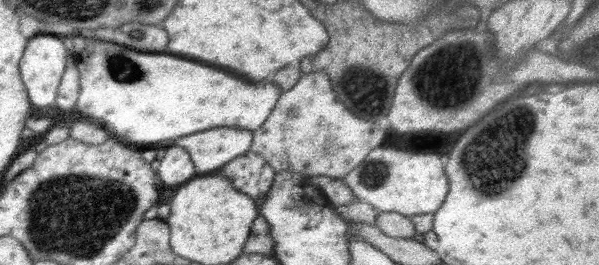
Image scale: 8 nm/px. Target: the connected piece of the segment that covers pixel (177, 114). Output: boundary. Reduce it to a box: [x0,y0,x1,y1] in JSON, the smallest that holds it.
[76,40,279,144]

